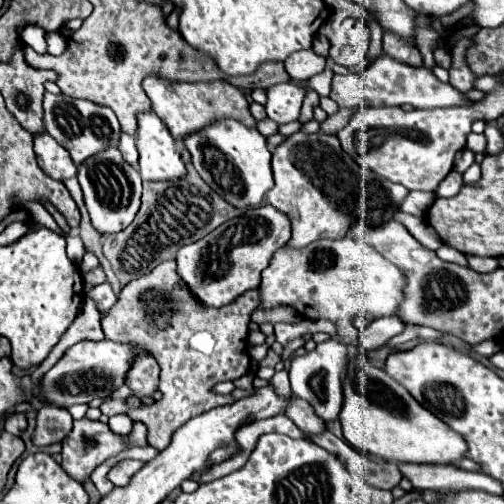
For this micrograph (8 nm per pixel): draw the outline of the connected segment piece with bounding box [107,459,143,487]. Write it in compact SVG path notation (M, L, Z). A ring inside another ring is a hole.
M125 459L121 463L117 463L109 473L107 473L107 479L113 483L113 485L127 485L129 479L133 477L133 473L137 473L141 469L141 461L133 461L133 459Z

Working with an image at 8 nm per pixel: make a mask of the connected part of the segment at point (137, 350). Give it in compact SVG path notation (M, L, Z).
M115 341L77 343L65 351L65 355L57 361L53 369L45 373L41 381L43 395L59 407L89 403L91 399L109 397L113 391L125 385L125 377L127 377L127 371L131 369L131 363L141 355L149 355L149 351L129 343L115 343Z

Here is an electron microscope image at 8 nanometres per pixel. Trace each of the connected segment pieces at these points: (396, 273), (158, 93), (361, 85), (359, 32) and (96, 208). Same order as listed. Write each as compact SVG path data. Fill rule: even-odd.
M349 237L319 239L319 241L309 243L307 247L301 247L301 249L285 245L275 251L267 269L263 271L263 279L259 285L259 299L261 299L259 307L261 309L275 309L275 307L287 305L287 307L293 307L297 311L297 315L301 315L303 319L305 317L311 321L329 319L335 323L337 339L341 339L341 343L359 347L359 331L355 329L351 319L361 315L371 323L377 317L393 315L395 307L399 307L399 303L403 299L403 285L405 285L405 279L403 279L399 267L395 267L393 263L383 259L383 255L373 251L373 247L367 247L365 243L349 239Z
M145 77L143 79L143 89L151 99L153 111L161 117L161 121L169 127L171 135L181 141L187 133L199 131L207 123L213 123L223 117L237 119L249 127L255 127L257 121L249 113L249 103L243 97L241 91L237 91L233 85L223 83L223 81L199 81L199 83L175 83L175 81L165 81L161 77Z
M387 55L377 57L363 73L349 75L333 75L331 99L339 107L371 107L371 105L413 105L417 109L431 107L451 107L471 103L453 89L449 83L441 83L431 71L425 67L405 67L405 63L393 63Z
M349 17L329 37L329 59L347 69L365 69L369 65L369 31L355 17Z
M109 147L85 159L79 165L77 179L83 189L83 197L85 197L87 211L91 215L91 223L93 227L97 227L97 231L101 231L103 235L117 233L117 231L123 231L133 221L141 205L141 175L135 167L131 167L123 159L117 147Z

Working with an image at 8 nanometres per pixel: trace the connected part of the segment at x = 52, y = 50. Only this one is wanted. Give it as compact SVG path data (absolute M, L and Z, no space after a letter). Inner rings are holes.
M60 32L46 33L45 40L47 52L55 56L61 55L67 47L67 40Z

